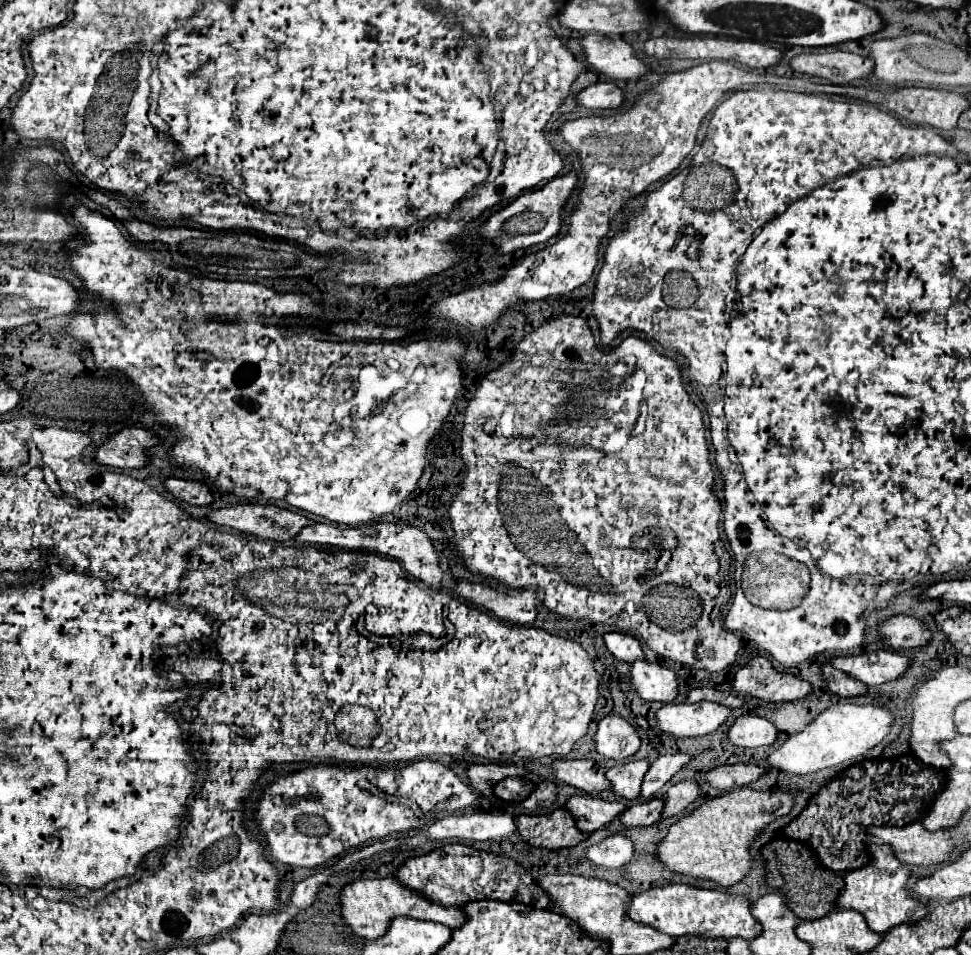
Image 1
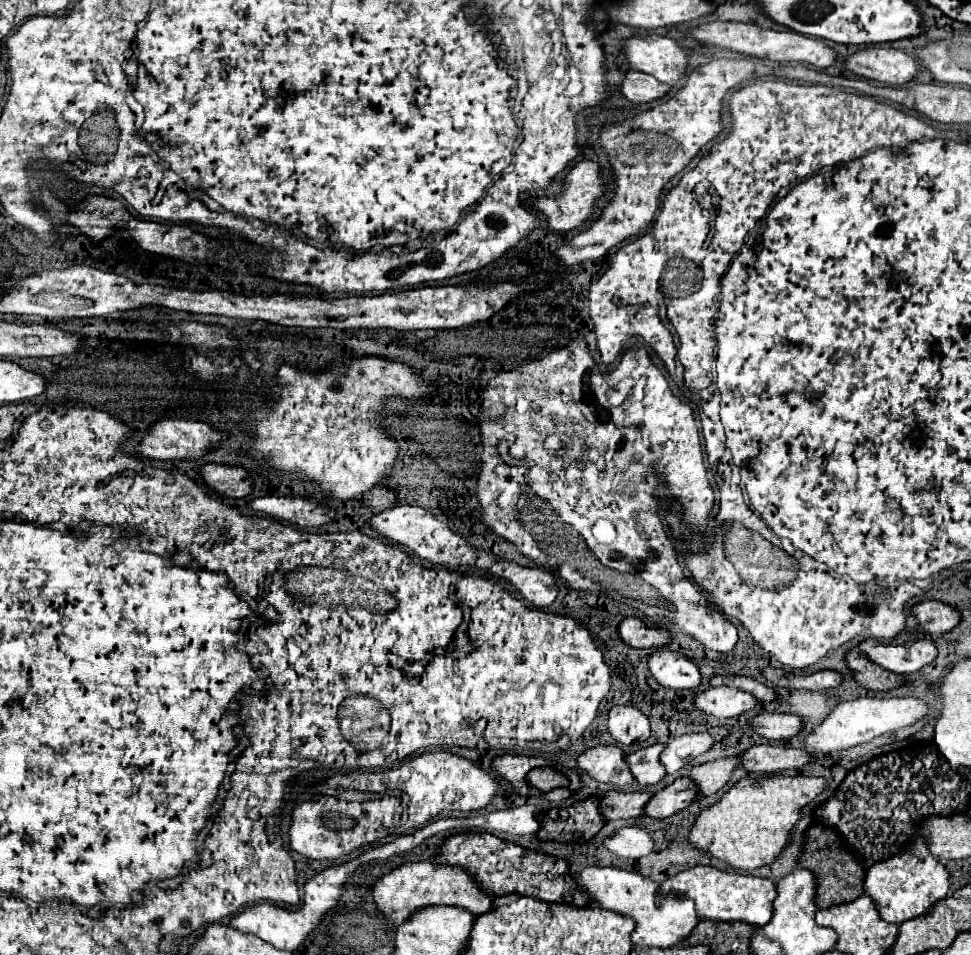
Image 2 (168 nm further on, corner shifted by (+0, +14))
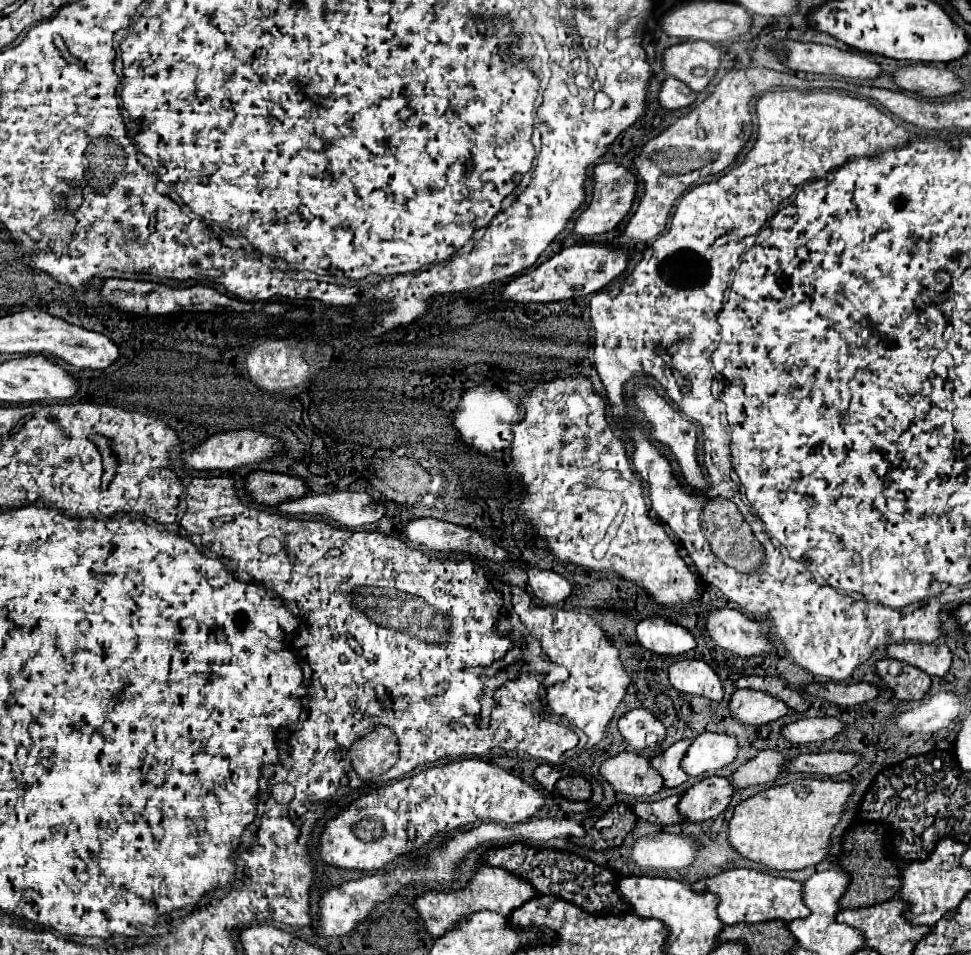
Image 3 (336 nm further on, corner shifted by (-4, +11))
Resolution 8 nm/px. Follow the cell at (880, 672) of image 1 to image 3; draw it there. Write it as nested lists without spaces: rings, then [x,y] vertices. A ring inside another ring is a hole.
[[[891,644],[887,646],[887,656],[895,660],[903,660],[907,664],[915,664],[923,668],[929,676],[945,676],[951,668],[953,654],[945,644]]]

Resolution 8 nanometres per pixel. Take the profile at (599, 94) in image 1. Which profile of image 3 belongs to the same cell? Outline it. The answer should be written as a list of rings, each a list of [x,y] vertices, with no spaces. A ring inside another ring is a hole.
[[[669,76],[663,86],[661,86],[661,92],[659,92],[659,102],[663,108],[667,110],[677,110],[677,108],[685,108],[685,106],[691,106],[695,102],[697,94],[681,80]]]

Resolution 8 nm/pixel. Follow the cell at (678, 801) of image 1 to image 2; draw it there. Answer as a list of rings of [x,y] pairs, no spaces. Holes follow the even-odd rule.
[[[737,757],[713,761],[713,763],[703,763],[703,765],[691,767],[689,777],[693,779],[693,783],[695,783],[695,787],[697,787],[697,791],[701,795],[711,795],[711,793],[719,791],[727,783],[731,771],[737,765],[739,765]]]

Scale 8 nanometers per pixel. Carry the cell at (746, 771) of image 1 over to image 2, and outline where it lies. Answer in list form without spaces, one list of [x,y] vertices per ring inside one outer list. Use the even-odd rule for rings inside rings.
[[[783,745],[749,747],[739,755],[739,765],[749,773],[773,773],[781,769],[797,769],[811,761],[805,749],[789,749]]]

